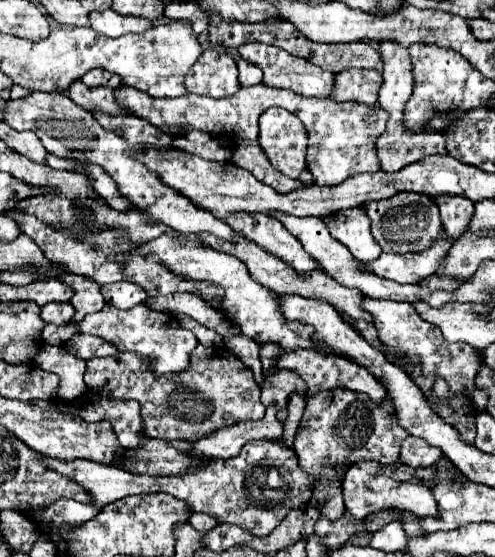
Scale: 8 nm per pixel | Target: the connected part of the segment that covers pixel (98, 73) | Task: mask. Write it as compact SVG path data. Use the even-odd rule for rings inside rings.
M90 70L88 74L80 78L80 82L84 82L88 88L98 88L98 86L118 88L120 86L120 78L116 78L116 74L110 76L106 70Z

